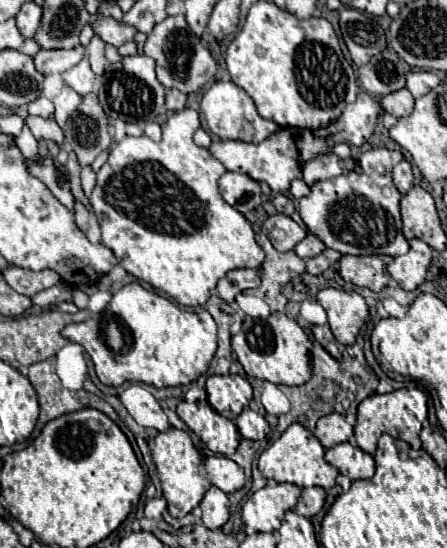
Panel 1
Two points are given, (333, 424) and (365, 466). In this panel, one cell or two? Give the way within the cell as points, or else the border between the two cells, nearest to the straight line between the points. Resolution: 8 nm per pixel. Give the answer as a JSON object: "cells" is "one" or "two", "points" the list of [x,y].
{"cells":"two","points":[[326,449],[331,448],[331,446],[336,446],[337,444],[341,444],[341,442],[350,442],[352,444],[355,444]]}

